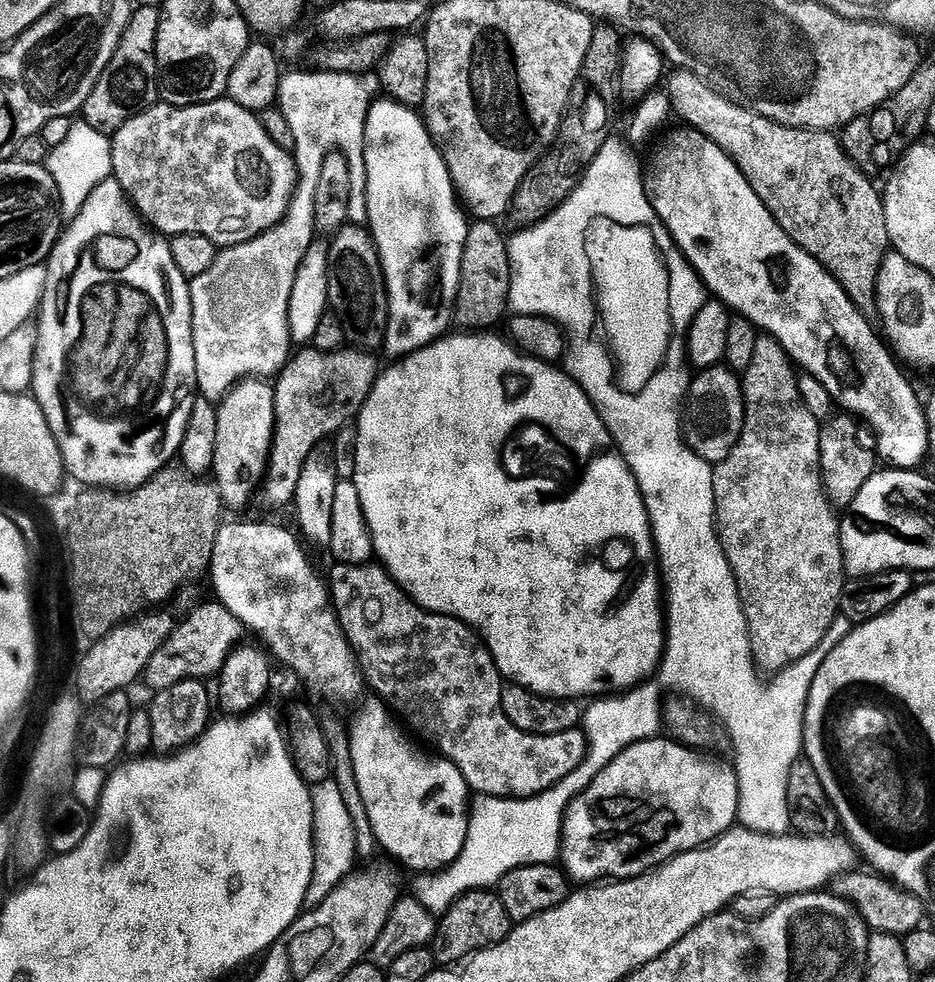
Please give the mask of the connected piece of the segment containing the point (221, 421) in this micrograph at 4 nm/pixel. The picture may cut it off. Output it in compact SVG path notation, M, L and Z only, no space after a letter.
M245 378L233 385L219 401L216 417L218 438L211 466L211 471L216 472L214 483L225 505L240 506L267 471L272 434L276 430L276 389L267 379Z

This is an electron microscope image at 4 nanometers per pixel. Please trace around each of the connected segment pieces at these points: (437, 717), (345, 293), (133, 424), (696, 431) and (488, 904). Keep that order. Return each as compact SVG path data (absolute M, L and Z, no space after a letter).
M337 563L335 567L332 584L330 580L330 599L340 625L347 632L348 641L356 651L367 687L371 691L373 688L385 700L381 701L413 733L416 731L422 739L437 744L440 747L439 755L458 766L462 778L466 778L473 793L480 792L476 794L481 797L501 798L540 796L565 780L571 772L578 770L588 752L587 736L580 728L549 736L535 736L518 730L518 726L514 726L514 722L510 722L502 710L502 694L506 684L498 666L483 640L467 624L455 616L426 611L379 563Z
M345 226L331 237L328 244L328 256L334 256L334 262L328 262L328 302L331 311L340 315L345 333L353 332L362 320L366 320L370 330L388 328L374 326L376 310L380 298L390 298L390 290L384 284L384 271L380 265L380 253L373 244L371 235L360 226Z
M115 178L103 180L90 194L90 198L86 198L86 202L82 206L82 210L77 216L71 217L72 224L63 229L60 233L60 240L56 244L55 250L46 261L48 269L48 281L44 287L44 298L40 301L38 309L38 331L40 333L40 341L36 344L36 362L34 364L34 374L32 375L31 391L34 398L40 403L40 408L46 414L46 422L50 426L50 430L54 434L54 438L60 447L60 453L64 459L64 466L69 477L72 476L76 480L81 480L84 486L99 486L101 488L110 488L113 490L127 490L129 488L137 488L139 484L147 482L151 476L160 471L161 468L171 465L173 458L179 453L182 442L184 441L184 432L188 428L188 420L192 416L192 408L198 399L196 386L196 355L194 354L194 338L192 337L192 290L190 287L189 277L182 274L182 270L178 270L178 266L174 266L174 258L172 257L171 243L163 235L157 234L142 219L139 212L132 207L129 199L125 196L122 186Z
M727 366L706 368L697 376L682 408L682 435L690 451L715 466L734 450L744 429L744 389L741 377Z
M473 890L454 901L452 907L439 917L436 938L430 947L436 953L437 965L456 966L477 952L487 952L502 943L512 933L513 927L510 914L506 914L506 906L502 906L495 891Z

